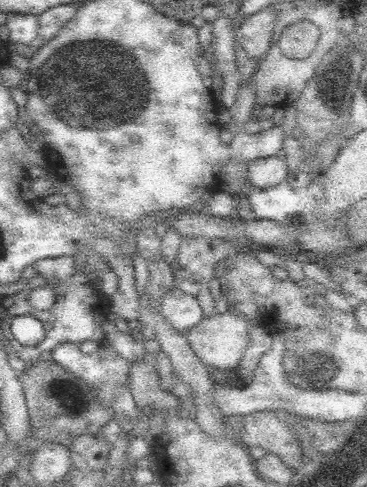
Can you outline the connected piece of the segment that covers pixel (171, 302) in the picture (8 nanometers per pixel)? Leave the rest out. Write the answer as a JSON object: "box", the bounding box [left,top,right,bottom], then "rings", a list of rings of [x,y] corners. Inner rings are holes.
{"box":[162,286,204,334],"rings":[[[176,286],[164,294],[162,316],[170,322],[180,334],[186,334],[190,328],[204,320],[204,310],[200,308],[198,298],[184,294]]]}

